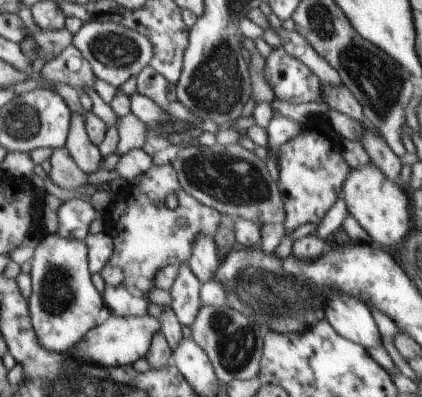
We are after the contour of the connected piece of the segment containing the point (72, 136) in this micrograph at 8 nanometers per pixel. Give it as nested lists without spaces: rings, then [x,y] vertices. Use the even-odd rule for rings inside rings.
[[[74,112],[71,114],[71,126],[65,147],[77,163],[78,167],[88,175],[100,169],[99,163],[103,158],[99,147],[92,143],[86,131],[85,117]]]

